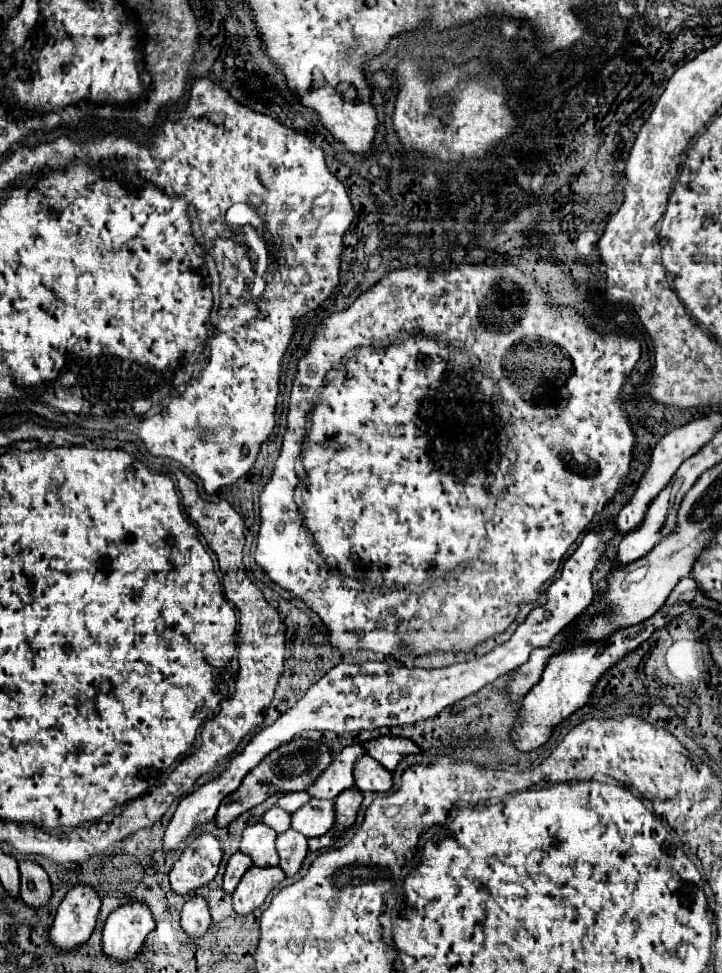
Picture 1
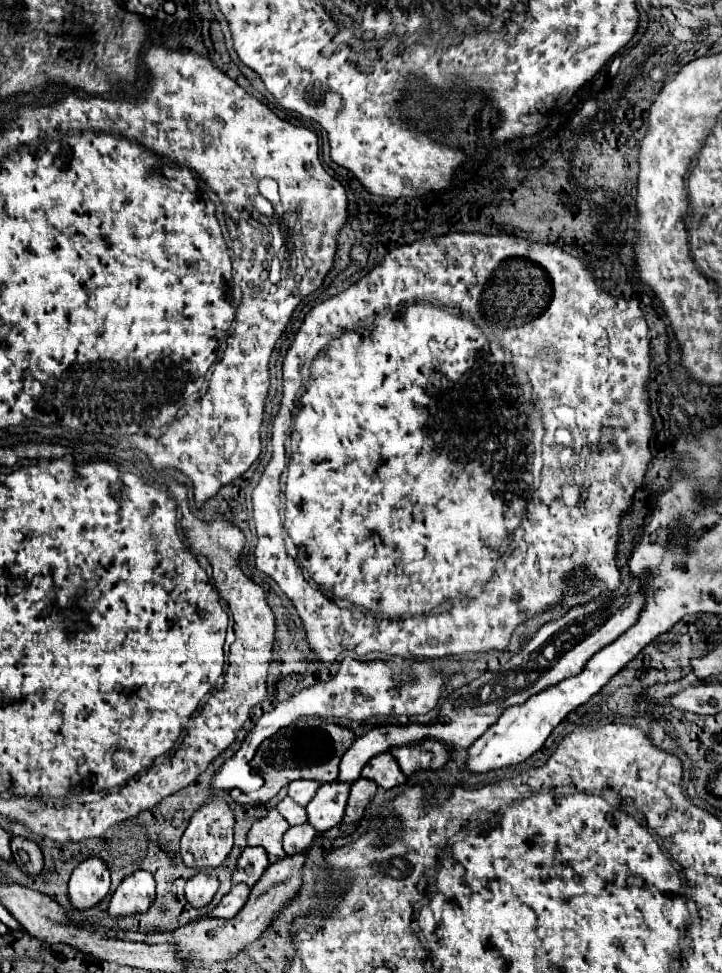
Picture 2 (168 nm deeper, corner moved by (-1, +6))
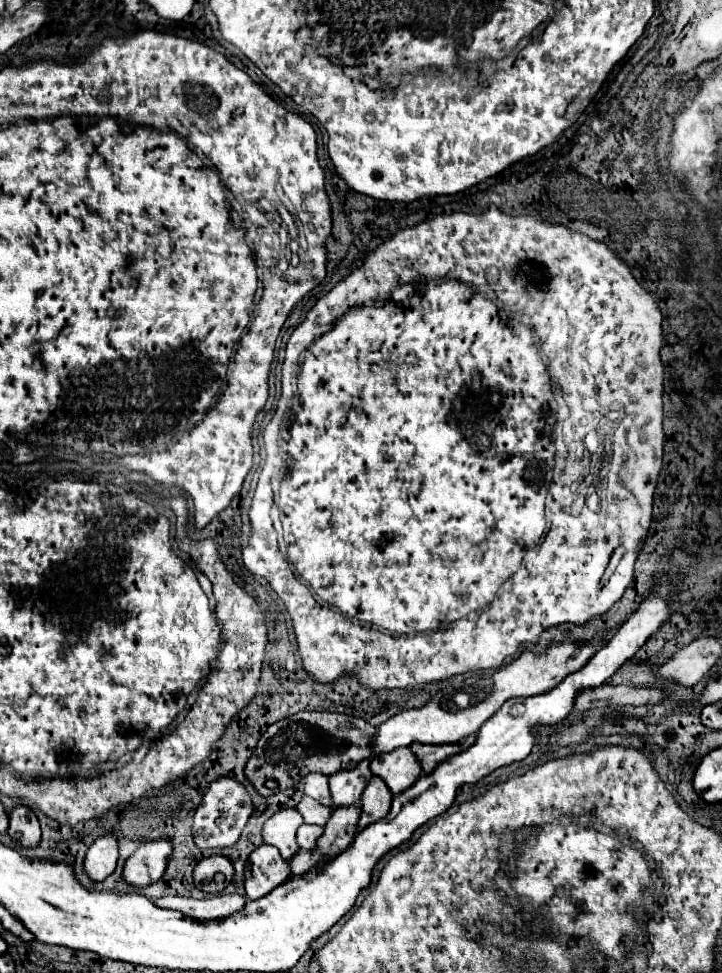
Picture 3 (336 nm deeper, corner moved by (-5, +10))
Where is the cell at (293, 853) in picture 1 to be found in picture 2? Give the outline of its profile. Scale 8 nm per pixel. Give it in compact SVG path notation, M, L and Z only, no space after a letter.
M308 823L290 827L290 829L284 833L284 851L286 851L286 855L304 853L304 851L312 845L314 837L316 837L316 831L314 831L314 827L308 825Z

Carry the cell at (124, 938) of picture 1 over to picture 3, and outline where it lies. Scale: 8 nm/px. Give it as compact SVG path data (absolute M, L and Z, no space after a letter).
M156 839L142 843L124 865L124 879L132 885L146 887L164 875L168 859L172 855L170 839Z

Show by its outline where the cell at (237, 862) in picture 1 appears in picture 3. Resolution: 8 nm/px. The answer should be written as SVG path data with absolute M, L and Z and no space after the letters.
M262 845L250 855L244 881L248 899L254 901L268 895L274 887L286 883L286 879L290 879L290 865L286 859L282 859L276 847Z

